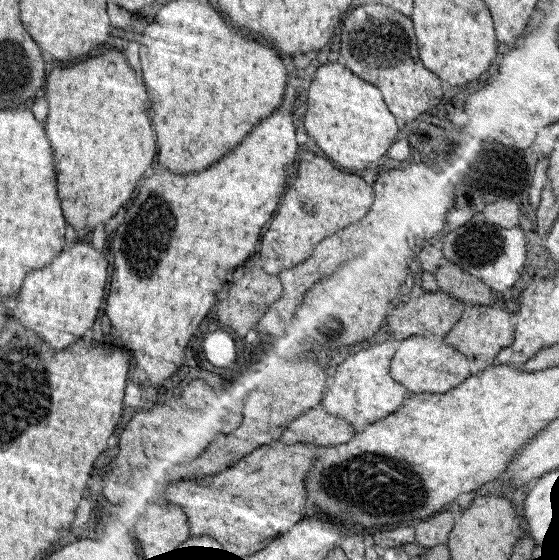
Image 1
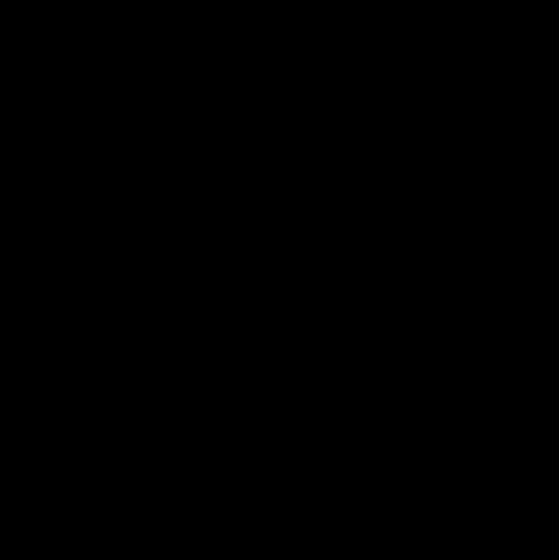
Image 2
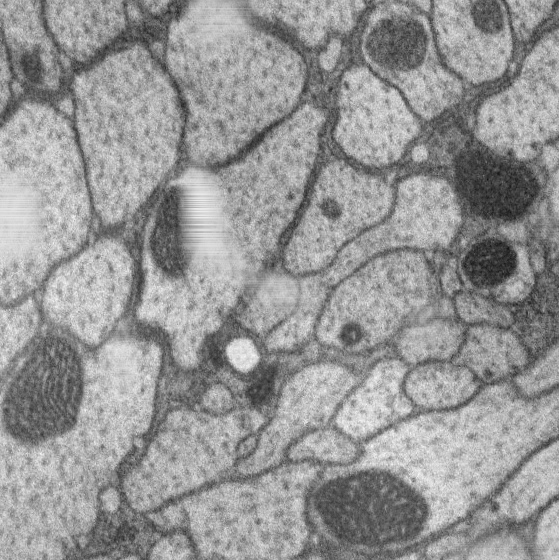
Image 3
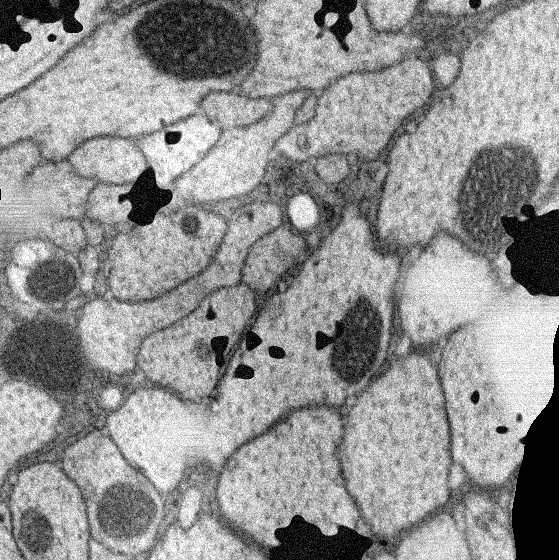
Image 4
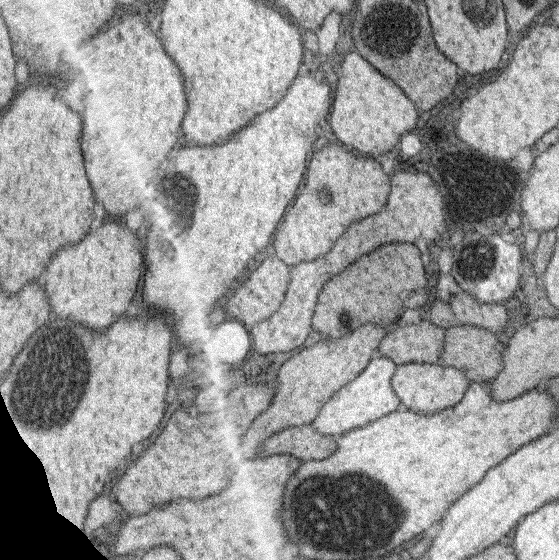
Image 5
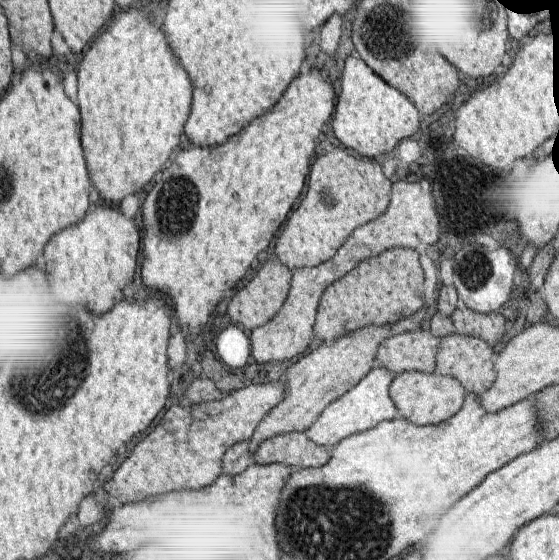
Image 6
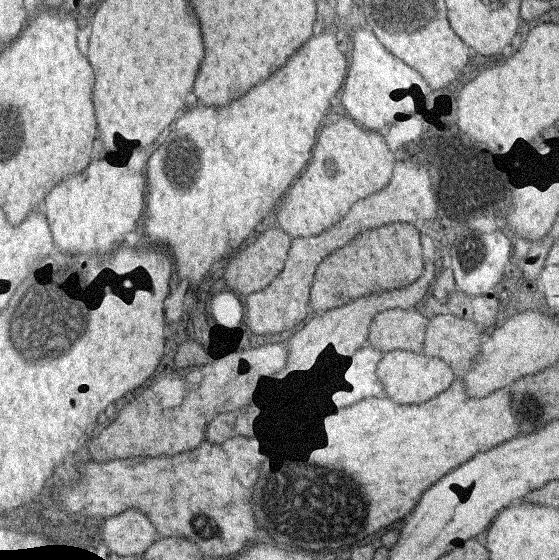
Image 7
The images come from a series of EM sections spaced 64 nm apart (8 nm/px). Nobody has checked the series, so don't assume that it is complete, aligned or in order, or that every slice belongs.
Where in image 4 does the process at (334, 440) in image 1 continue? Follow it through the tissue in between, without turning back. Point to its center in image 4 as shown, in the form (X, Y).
(229, 108)

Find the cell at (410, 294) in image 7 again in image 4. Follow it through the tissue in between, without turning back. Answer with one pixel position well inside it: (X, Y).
(235, 164)

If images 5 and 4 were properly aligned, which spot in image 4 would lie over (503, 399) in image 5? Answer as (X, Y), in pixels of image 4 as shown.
(39, 139)

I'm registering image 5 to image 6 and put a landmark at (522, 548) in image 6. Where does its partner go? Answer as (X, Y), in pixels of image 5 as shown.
(519, 542)

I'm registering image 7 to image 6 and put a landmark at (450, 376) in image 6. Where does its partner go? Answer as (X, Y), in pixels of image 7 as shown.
(445, 355)

